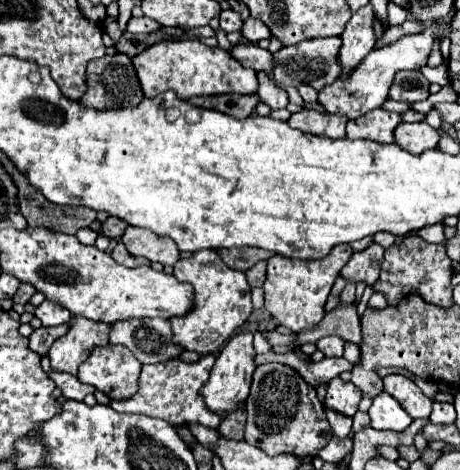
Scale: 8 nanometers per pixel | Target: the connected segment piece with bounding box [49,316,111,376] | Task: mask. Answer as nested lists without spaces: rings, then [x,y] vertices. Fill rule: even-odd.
[[[81,316],[71,320],[69,332],[61,336],[49,350],[51,370],[77,376],[79,366],[87,360],[91,348],[109,344],[109,328],[109,324],[87,320]]]

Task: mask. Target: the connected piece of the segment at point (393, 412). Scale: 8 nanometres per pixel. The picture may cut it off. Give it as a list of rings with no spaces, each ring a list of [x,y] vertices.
[[[381,392],[373,398],[373,406],[369,408],[369,416],[371,416],[371,426],[375,430],[401,432],[413,422],[411,416],[399,406],[399,402],[395,402],[395,398],[391,398],[385,392]]]

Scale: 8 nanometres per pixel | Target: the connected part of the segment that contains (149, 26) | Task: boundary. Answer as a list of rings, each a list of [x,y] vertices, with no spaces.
[[[133,16],[129,20],[129,24],[127,24],[127,32],[131,32],[131,34],[149,34],[149,32],[155,32],[159,28],[161,26],[155,20],[147,18],[147,16],[141,16],[141,18],[135,18]]]

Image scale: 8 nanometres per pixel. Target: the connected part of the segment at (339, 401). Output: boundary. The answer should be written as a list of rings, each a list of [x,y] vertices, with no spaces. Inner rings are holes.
[[[333,378],[329,382],[329,390],[325,396],[325,406],[333,408],[341,414],[353,416],[357,412],[357,404],[361,400],[361,390],[353,382],[345,382],[341,378]]]

